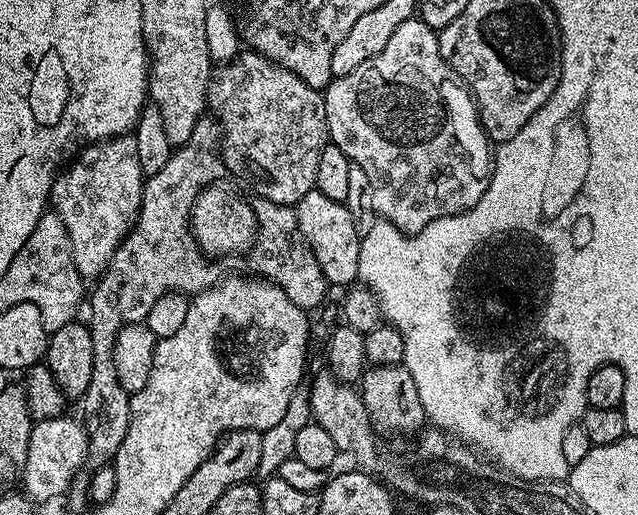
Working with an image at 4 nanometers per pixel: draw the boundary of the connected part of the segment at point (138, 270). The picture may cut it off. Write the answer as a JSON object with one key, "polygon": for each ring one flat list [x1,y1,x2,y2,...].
{"polygon":[[205,113,194,125,190,141,173,150,163,169,145,178,136,224,120,242,114,257,110,257,108,268,95,280,93,287,96,288,93,291,91,288,86,307,92,310,92,316,86,319,86,323,92,328,94,370,90,373,90,385,86,385,82,400,82,422,88,430,88,454,93,468,113,462,130,421,130,393,122,389,118,369,114,369,112,350,116,334,129,323,144,323,150,309,154,309,154,301,167,291,176,290,172,283,180,283,177,291,181,293,195,292,195,283,204,283,200,275,204,275,209,264,200,262,202,255,199,250,188,251,190,212,201,191,225,175,224,160,220,157,220,125,211,114]]}

